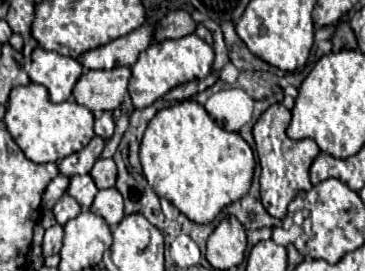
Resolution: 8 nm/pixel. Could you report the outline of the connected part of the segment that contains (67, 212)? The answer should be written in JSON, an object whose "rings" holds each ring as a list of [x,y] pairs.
{"rings":[[[64,193],[58,203],[54,205],[54,215],[56,215],[56,221],[60,225],[64,225],[66,221],[70,221],[72,217],[78,217],[78,213],[82,211],[82,207],[78,205],[76,199],[72,199],[68,193]]]}

